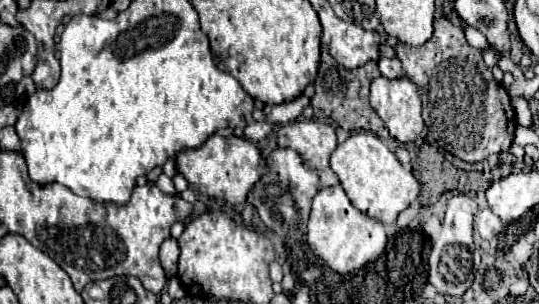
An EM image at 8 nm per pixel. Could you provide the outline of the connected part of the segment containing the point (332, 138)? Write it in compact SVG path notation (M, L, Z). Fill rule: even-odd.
M300 117L294 123L282 125L278 147L294 149L308 167L316 169L322 189L338 185L338 177L328 165L330 153L336 149L336 131L328 123Z

